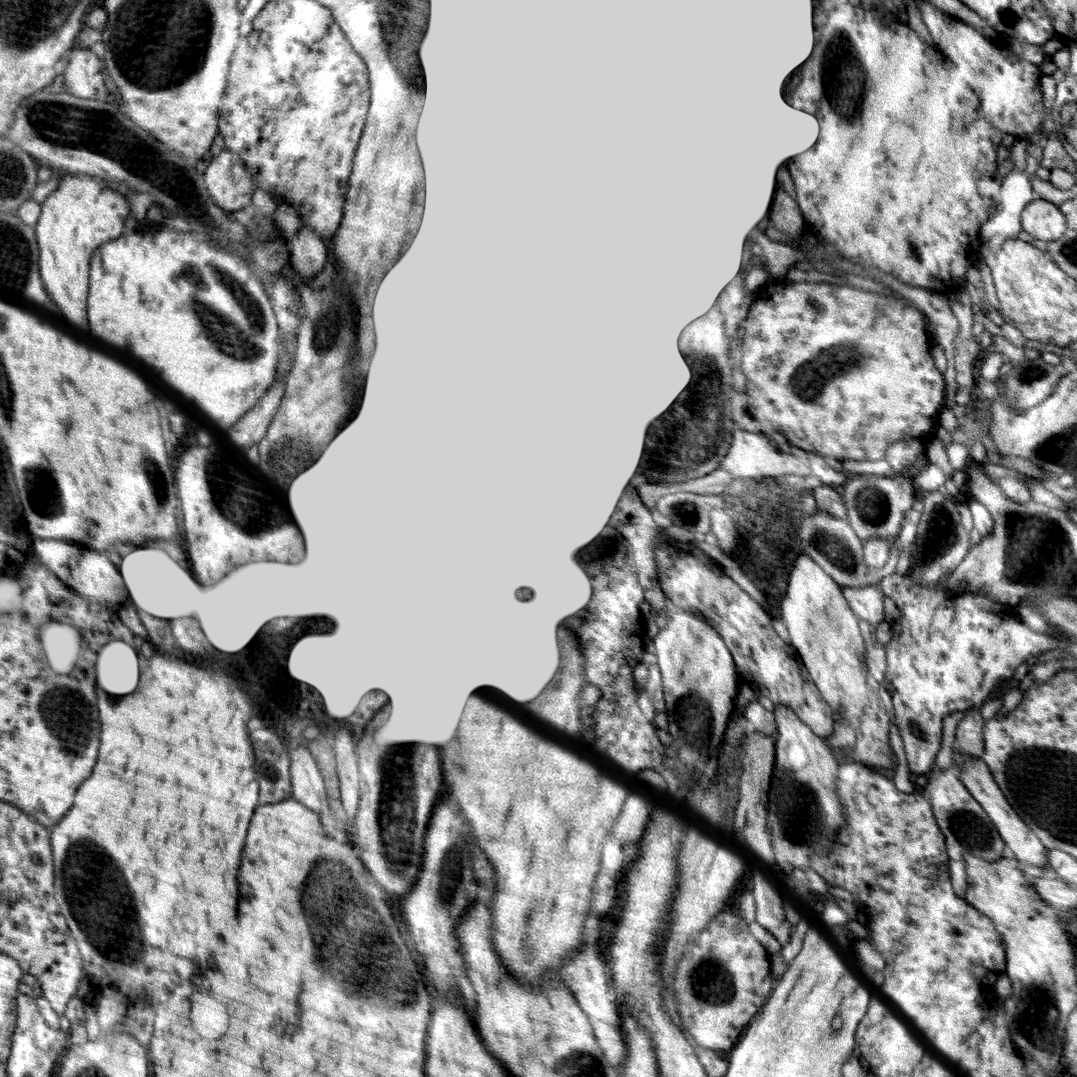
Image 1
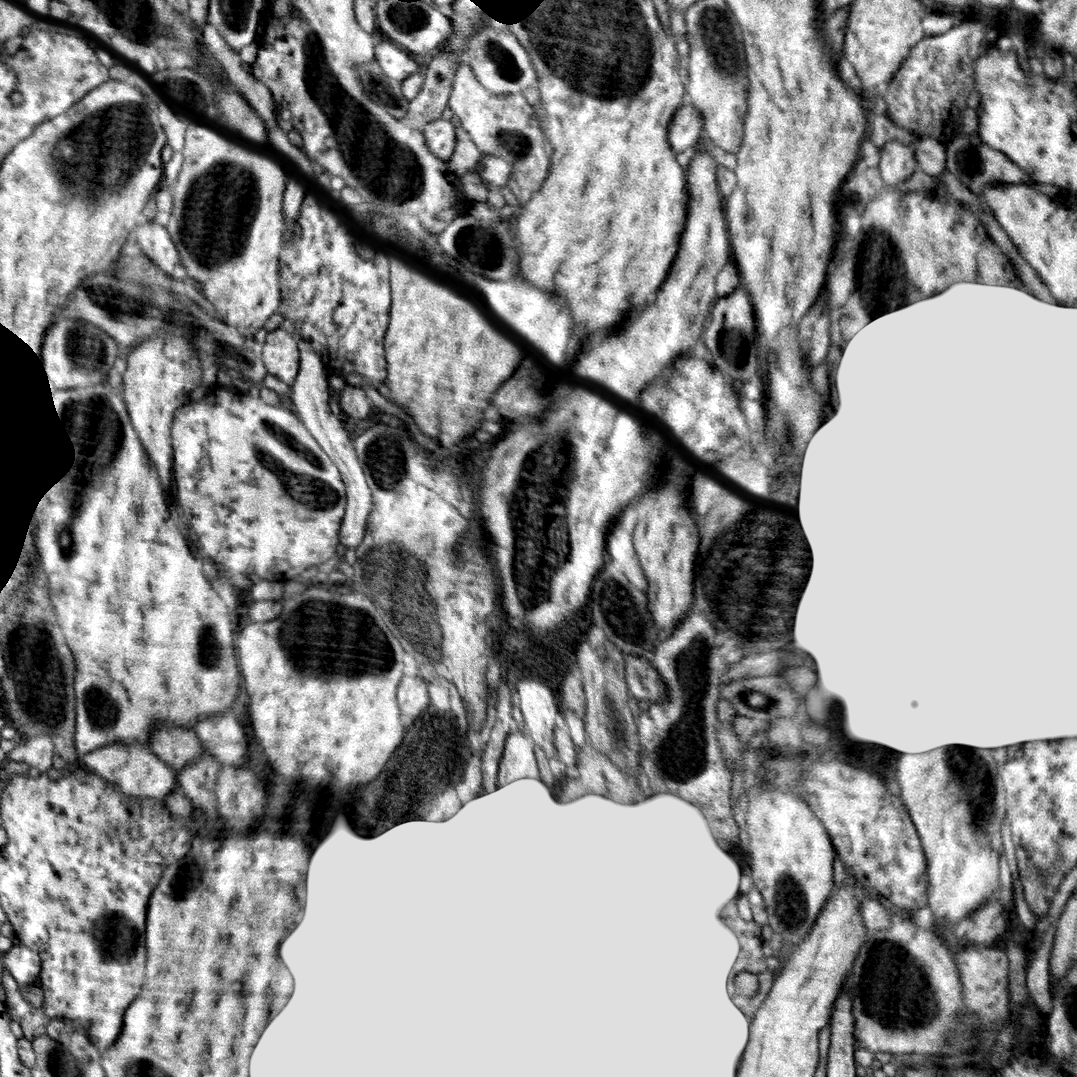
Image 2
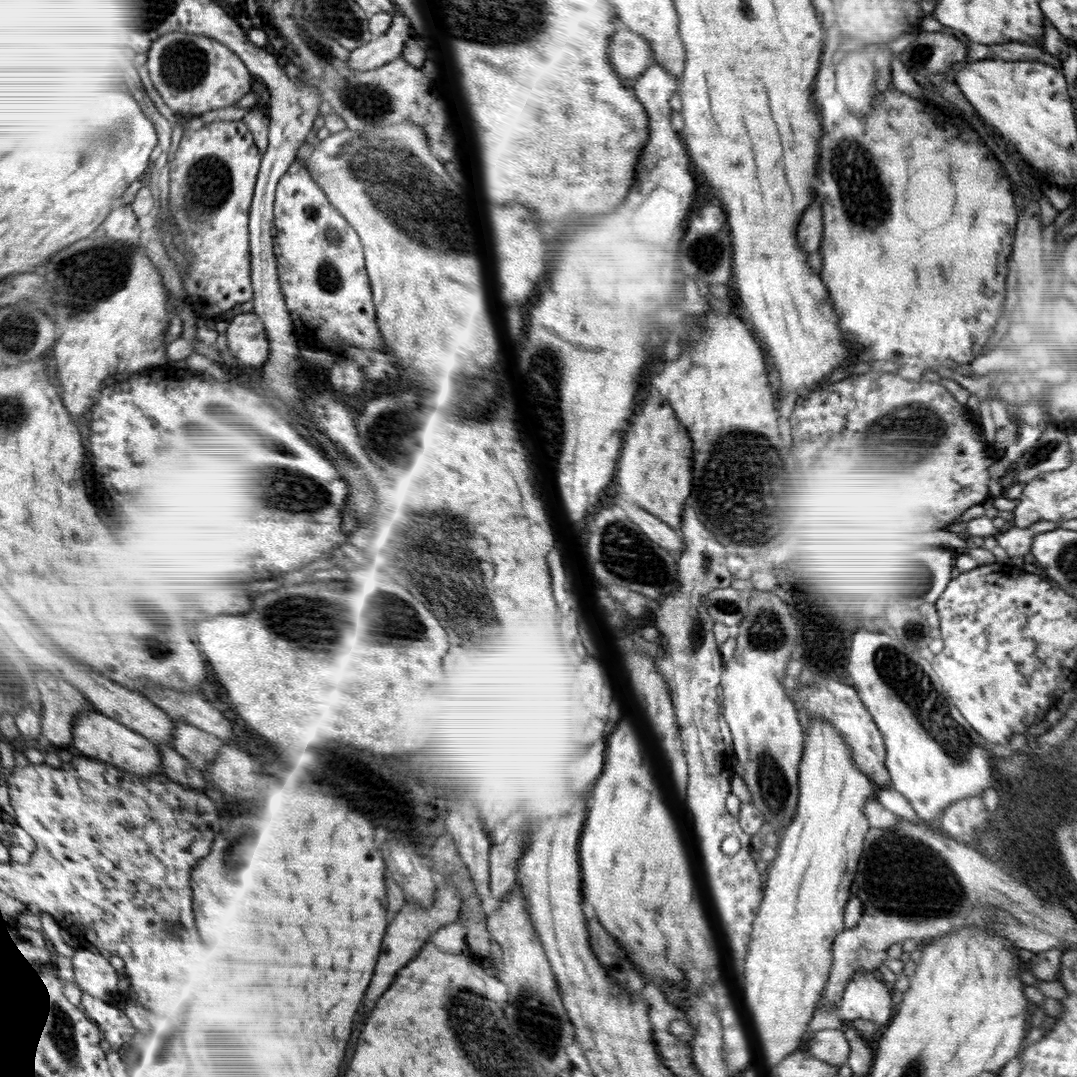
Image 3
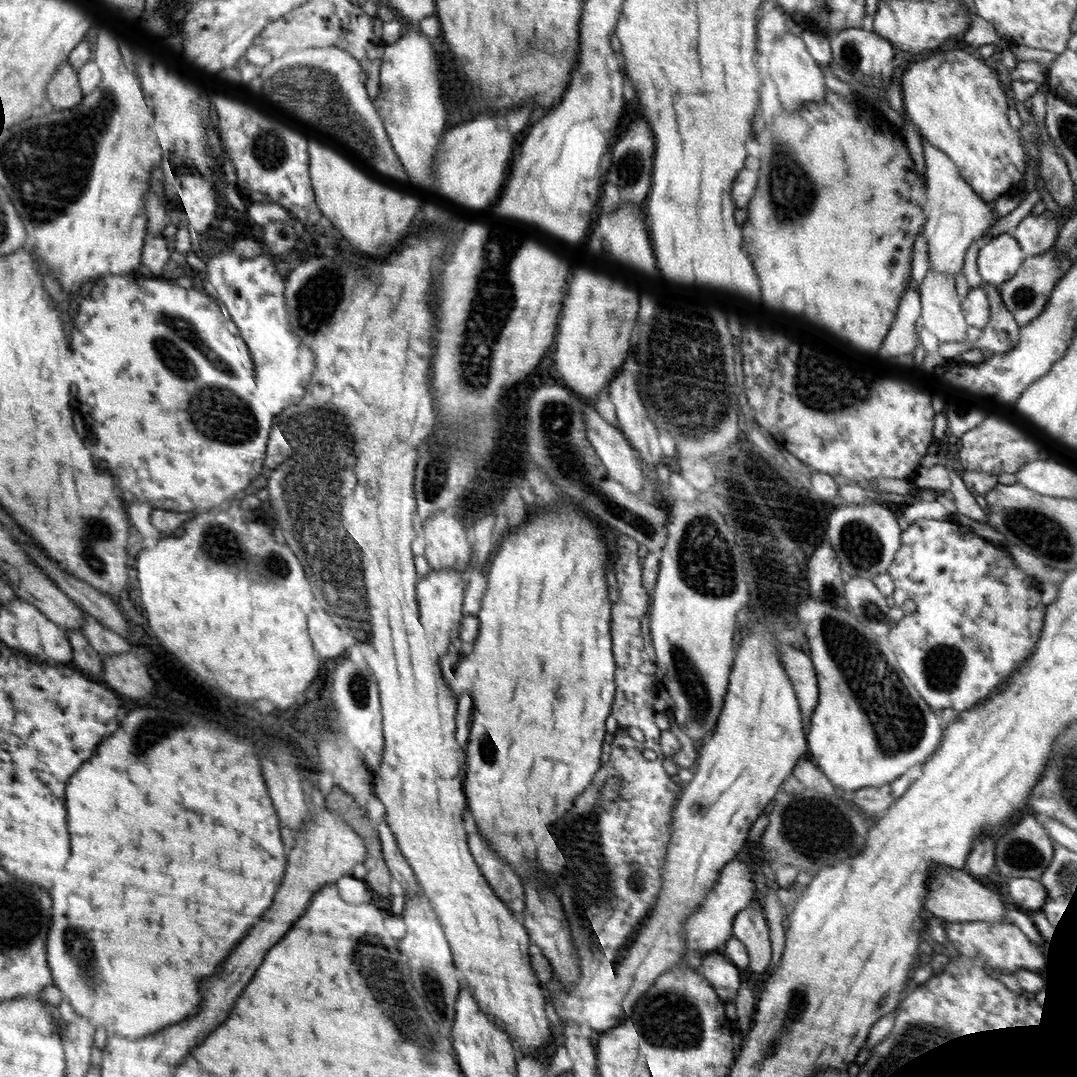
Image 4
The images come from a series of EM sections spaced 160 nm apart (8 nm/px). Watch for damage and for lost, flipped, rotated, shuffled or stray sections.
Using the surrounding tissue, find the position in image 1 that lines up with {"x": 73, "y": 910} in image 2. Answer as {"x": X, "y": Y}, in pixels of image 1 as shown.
{"x": 26, "y": 680}

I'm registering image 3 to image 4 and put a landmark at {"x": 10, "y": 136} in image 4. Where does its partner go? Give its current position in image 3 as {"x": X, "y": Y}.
{"x": 63, "y": 247}

